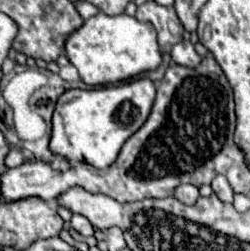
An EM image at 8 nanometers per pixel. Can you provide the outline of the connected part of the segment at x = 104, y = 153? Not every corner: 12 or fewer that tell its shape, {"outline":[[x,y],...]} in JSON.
{"outline":[[138,77],[62,93],[52,153],[112,165],[146,121],[156,87]]}

